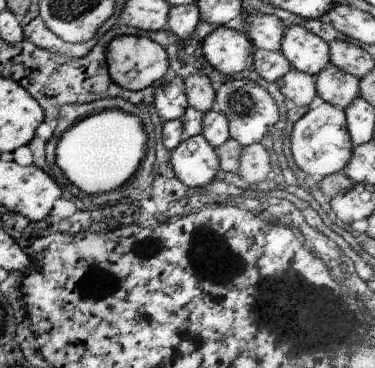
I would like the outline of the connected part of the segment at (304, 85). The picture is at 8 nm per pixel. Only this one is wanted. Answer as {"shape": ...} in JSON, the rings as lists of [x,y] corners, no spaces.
{"shape":[[[290,68],[282,78],[275,82],[284,97],[292,99],[300,107],[313,107],[318,101],[315,88],[315,76]]]}

